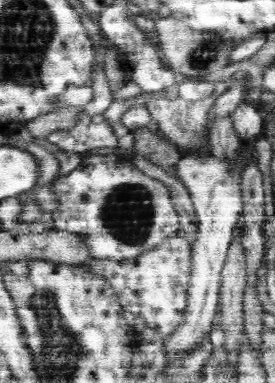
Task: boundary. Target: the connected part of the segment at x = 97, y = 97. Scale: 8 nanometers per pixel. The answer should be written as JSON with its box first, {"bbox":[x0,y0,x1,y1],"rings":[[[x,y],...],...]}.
{"bbox":[77,63,114,124],"rings":[[[103,63],[95,67],[91,86],[94,91],[93,100],[83,107],[83,111],[78,115],[77,124],[89,123],[93,115],[103,114],[114,103],[113,91],[111,91],[109,84],[107,84],[105,65]]]}

